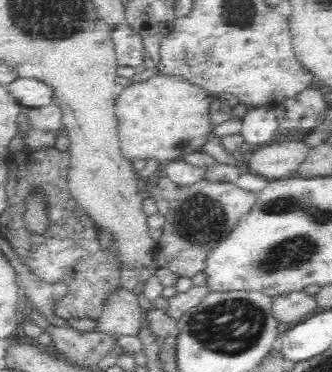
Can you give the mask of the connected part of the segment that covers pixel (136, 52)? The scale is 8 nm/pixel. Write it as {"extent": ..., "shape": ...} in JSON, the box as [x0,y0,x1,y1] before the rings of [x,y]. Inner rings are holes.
{"extent":[111,25,145,68],"shape":[[[119,25],[112,29],[111,39],[118,65],[141,68],[145,59],[143,38],[129,25]]]}

